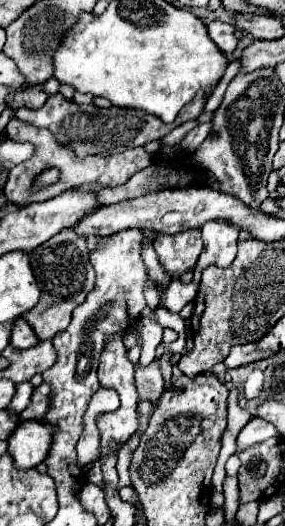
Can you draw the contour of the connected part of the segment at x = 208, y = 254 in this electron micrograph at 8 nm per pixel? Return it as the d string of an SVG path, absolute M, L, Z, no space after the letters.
M209 221L201 229L203 233L203 253L199 256L198 263L193 272L193 281L201 281L202 270L209 265L229 267L237 257L237 227L227 225L223 221Z

